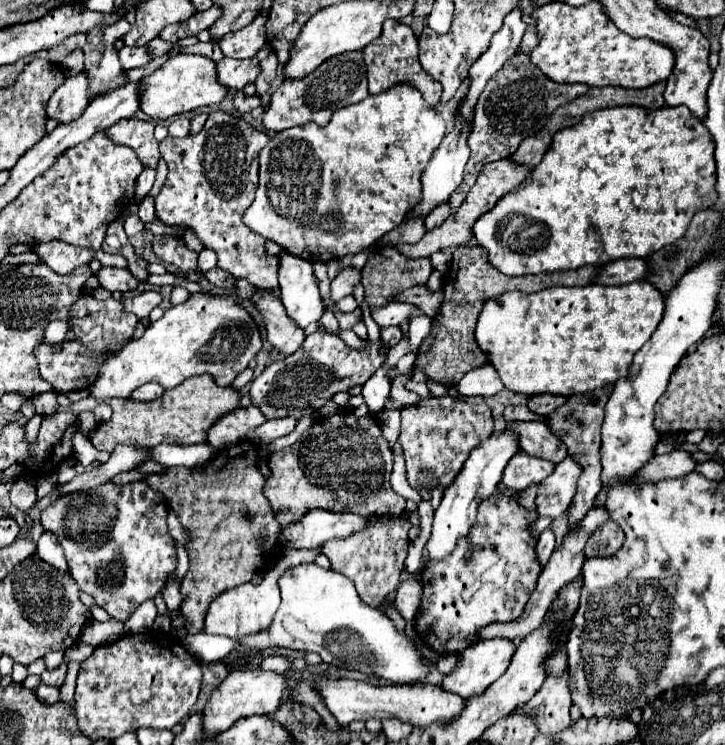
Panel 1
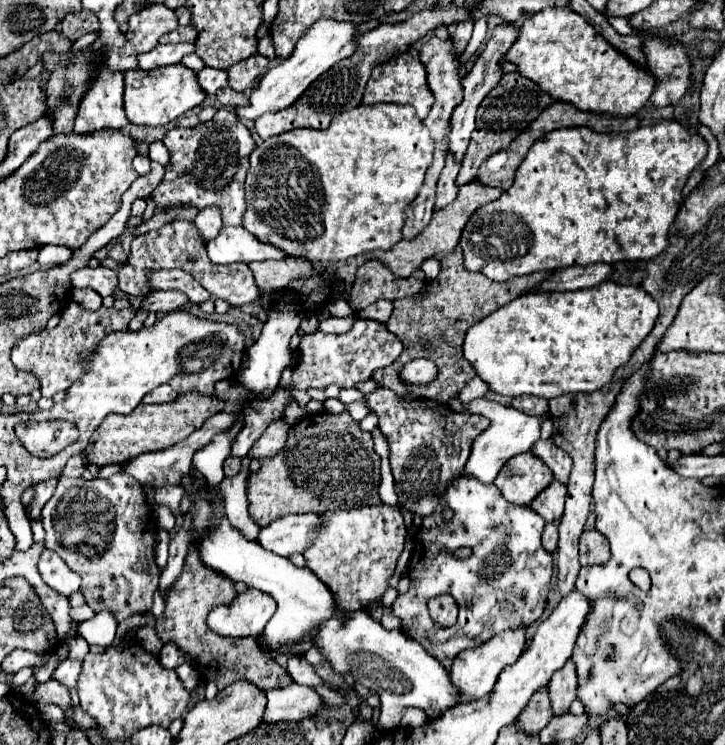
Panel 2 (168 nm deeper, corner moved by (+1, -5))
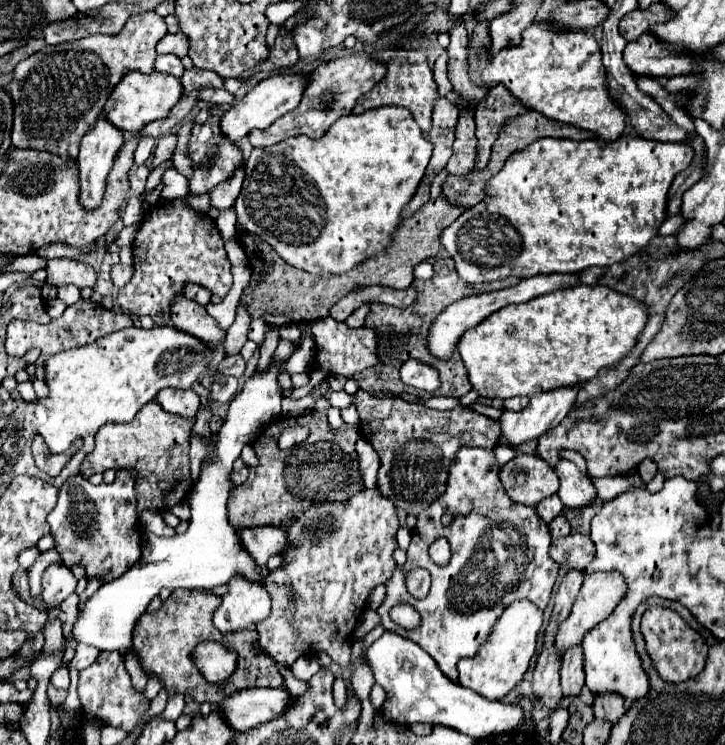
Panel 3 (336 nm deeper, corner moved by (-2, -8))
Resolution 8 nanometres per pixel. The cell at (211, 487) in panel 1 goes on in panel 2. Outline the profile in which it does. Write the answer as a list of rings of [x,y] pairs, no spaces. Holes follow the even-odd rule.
[[[202,500],[196,502],[194,506],[196,510],[192,514],[192,528],[190,528],[192,540],[182,576],[166,596],[164,616],[156,618],[156,632],[160,640],[162,642],[174,640],[198,664],[200,676],[206,682],[214,680],[218,684],[218,690],[230,686],[234,680],[250,680],[262,690],[276,690],[276,688],[284,688],[286,684],[292,684],[294,680],[286,676],[286,670],[266,650],[258,646],[256,638],[222,638],[206,626],[208,612],[218,604],[232,602],[232,598],[236,598],[238,592],[230,578],[224,578],[224,574],[216,574],[216,570],[200,562],[200,554],[198,554],[200,534],[204,534],[204,526],[208,526],[208,518],[212,518],[212,504]]]

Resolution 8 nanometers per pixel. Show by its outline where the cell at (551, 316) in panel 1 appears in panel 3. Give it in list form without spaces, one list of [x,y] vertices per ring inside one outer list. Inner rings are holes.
[[[571,285],[567,289],[557,289],[555,293],[545,293],[527,303],[505,305],[503,309],[489,315],[485,321],[469,329],[457,351],[467,369],[471,387],[481,397],[499,397],[509,399],[517,395],[531,397],[539,391],[551,391],[559,387],[571,387],[593,379],[599,369],[619,363],[635,345],[637,335],[647,323],[647,307],[639,301],[621,295],[607,287],[589,287],[589,285]]]

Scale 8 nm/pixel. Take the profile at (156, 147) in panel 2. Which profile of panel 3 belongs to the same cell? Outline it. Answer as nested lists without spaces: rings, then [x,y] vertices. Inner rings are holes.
[[[171,167],[163,173],[163,183],[165,183],[165,189],[161,193],[161,199],[187,197],[189,195],[189,181],[175,167]]]

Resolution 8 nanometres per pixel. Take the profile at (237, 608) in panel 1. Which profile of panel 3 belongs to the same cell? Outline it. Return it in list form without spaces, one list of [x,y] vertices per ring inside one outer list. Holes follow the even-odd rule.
[[[235,577],[235,581],[227,583],[227,593],[213,615],[213,625],[223,633],[231,633],[263,621],[269,611],[271,599],[269,593],[263,593],[263,585]]]

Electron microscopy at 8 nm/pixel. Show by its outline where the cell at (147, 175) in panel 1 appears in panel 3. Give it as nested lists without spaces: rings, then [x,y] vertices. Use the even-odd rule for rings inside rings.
[[[143,137],[143,141],[139,141],[137,151],[135,151],[135,165],[143,165],[151,157],[153,147],[155,147],[155,139],[153,137]]]

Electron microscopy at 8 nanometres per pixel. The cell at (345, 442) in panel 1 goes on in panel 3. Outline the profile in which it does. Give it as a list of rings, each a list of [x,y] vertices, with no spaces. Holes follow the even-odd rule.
[[[309,411],[301,417],[277,417],[253,443],[259,465],[249,467],[249,479],[243,485],[231,489],[231,497],[227,503],[229,523],[235,529],[263,525],[287,527],[311,505],[345,501],[351,495],[359,493],[365,487],[361,483],[355,455],[357,439],[359,433],[353,425],[343,425],[339,431],[329,431],[327,415],[321,411]],[[289,425],[307,425],[311,429],[311,435],[305,443],[281,451],[277,447],[277,437],[281,429]]]

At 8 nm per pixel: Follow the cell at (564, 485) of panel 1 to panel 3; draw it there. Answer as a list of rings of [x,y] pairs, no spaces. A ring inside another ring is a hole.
[[[551,495],[551,497],[547,497],[545,501],[541,501],[541,503],[537,505],[537,513],[539,513],[539,517],[541,517],[545,523],[551,523],[561,511],[563,511],[563,503],[559,501],[557,495]]]

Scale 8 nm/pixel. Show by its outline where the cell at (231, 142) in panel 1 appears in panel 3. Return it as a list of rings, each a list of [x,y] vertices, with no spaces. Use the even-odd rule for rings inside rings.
[[[211,115],[203,125],[195,125],[193,127],[191,139],[189,139],[189,155],[193,159],[193,177],[189,179],[189,187],[191,187],[193,195],[207,193],[215,185],[219,185],[225,179],[229,179],[235,173],[235,169],[239,169],[243,165],[241,151],[229,139],[225,139],[221,135],[219,117],[217,115]]]

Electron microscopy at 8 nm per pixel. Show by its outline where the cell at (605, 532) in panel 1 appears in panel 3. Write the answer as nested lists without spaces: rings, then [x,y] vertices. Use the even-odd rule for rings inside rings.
[[[569,533],[567,537],[551,543],[549,555],[553,561],[557,561],[567,569],[583,571],[595,557],[595,545],[589,539],[589,535]]]

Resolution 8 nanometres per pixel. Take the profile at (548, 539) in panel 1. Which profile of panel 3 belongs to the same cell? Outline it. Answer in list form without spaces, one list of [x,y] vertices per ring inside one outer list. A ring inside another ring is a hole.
[[[561,513],[559,517],[555,517],[551,523],[549,523],[549,531],[551,531],[551,537],[553,539],[559,539],[559,537],[565,537],[569,535],[569,521],[565,517],[565,513]]]

